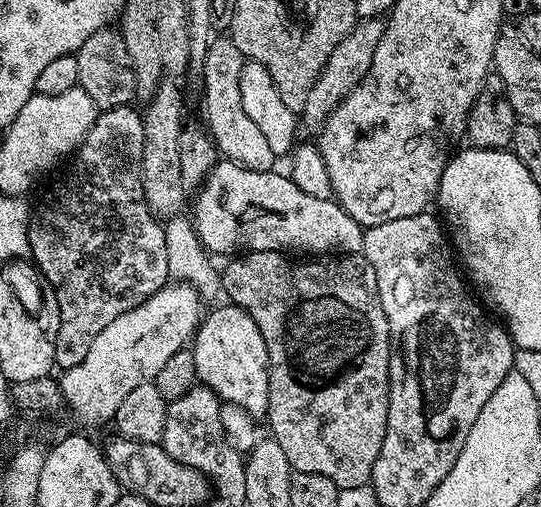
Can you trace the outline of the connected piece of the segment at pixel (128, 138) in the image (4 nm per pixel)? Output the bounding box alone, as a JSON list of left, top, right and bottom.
[29,105,170,371]

